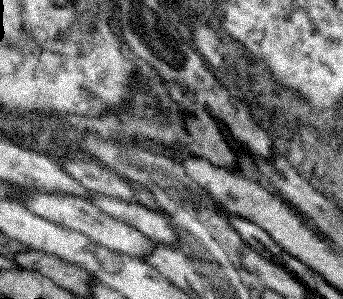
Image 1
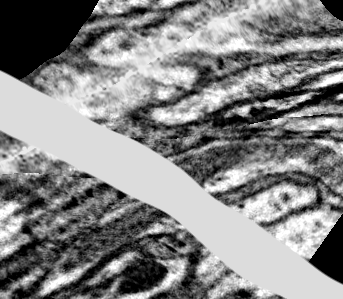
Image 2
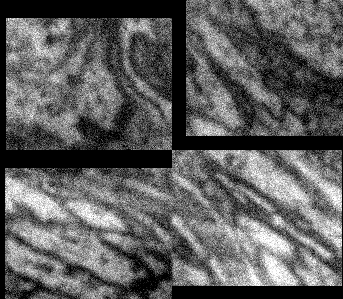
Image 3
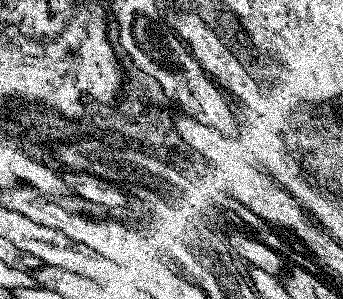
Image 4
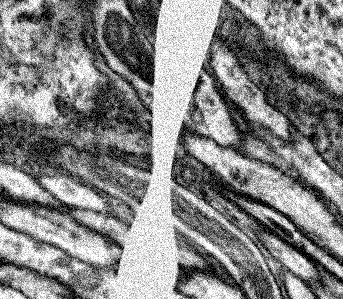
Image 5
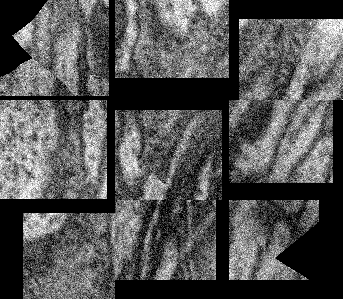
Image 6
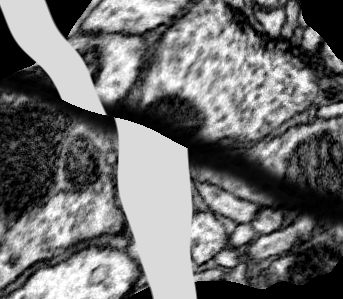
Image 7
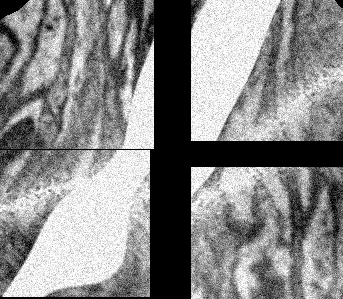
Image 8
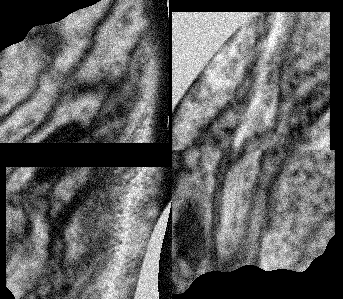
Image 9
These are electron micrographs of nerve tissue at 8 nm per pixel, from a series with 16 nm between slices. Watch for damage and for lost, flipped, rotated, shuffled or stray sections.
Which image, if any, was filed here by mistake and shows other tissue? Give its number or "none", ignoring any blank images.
7

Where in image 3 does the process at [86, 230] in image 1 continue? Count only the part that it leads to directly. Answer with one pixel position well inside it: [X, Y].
[83, 249]

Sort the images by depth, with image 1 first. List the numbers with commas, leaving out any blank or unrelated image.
1, 5, 3, 4, 6, 9, 2, 8

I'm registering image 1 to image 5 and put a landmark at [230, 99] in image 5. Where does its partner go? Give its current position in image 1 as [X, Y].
[216, 116]

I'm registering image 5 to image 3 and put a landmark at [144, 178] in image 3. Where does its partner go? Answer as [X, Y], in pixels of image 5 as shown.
[119, 155]

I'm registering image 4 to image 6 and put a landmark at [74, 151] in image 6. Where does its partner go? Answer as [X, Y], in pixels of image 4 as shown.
[254, 68]

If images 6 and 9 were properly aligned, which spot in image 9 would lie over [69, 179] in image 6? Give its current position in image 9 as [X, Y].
[278, 144]

